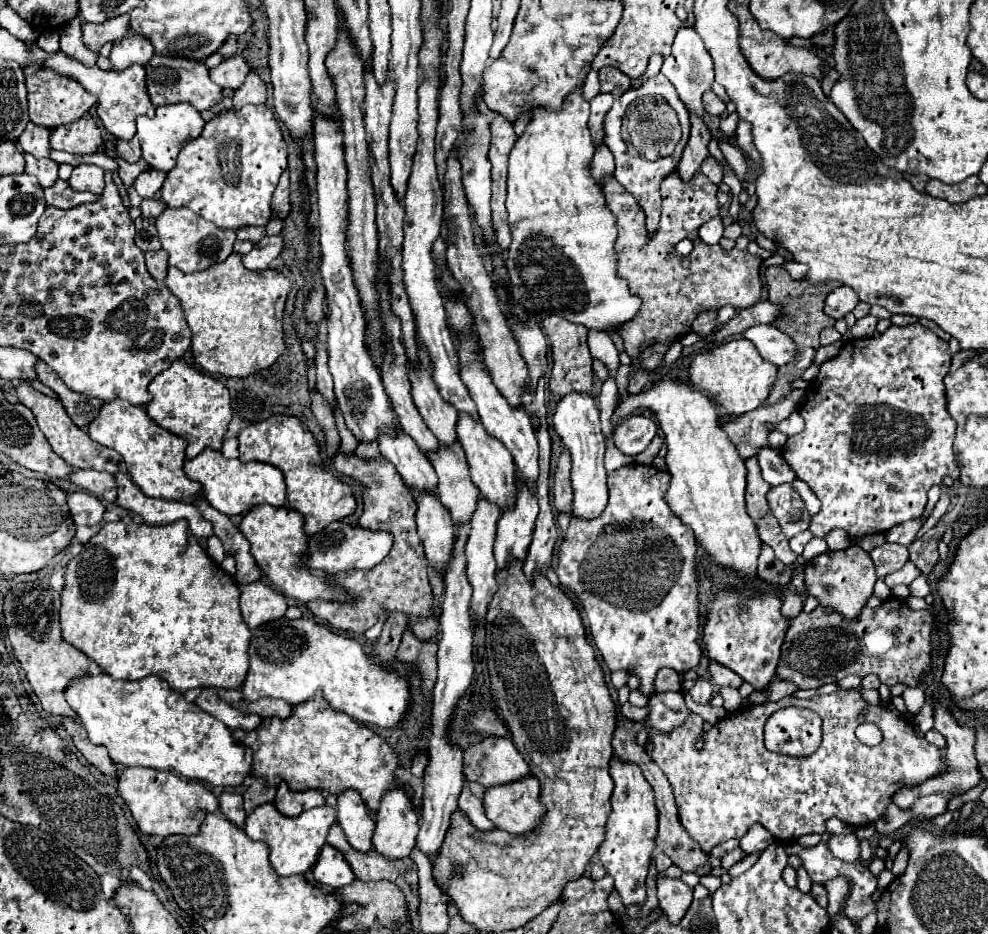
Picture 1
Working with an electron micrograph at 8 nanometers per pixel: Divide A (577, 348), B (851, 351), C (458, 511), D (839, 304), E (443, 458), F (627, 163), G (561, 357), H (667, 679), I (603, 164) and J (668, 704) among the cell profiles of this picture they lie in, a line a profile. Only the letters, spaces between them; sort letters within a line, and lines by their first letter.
A G
B
C E
D
F
H
I
J

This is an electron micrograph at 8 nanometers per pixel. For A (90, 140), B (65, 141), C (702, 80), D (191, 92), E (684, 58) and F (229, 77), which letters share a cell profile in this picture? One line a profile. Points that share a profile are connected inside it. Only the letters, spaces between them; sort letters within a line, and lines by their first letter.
A B
C E
D
F

